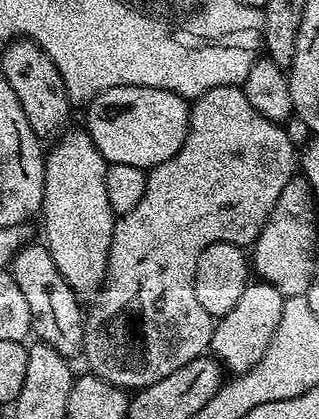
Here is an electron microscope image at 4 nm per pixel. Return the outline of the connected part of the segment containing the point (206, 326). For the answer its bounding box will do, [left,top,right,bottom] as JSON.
[82,86,298,392]

